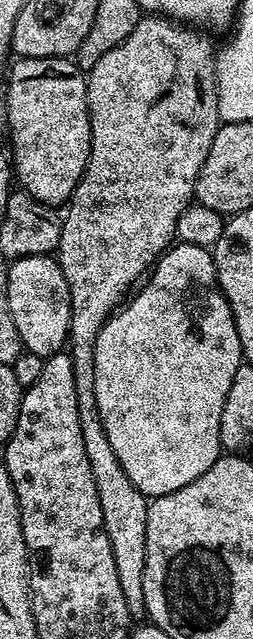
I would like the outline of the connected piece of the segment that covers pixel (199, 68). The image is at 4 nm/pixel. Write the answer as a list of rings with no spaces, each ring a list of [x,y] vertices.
[[[145,16],[142,17],[141,22],[135,28],[135,32],[131,32],[131,36],[127,36],[122,40],[119,45],[115,48],[111,48],[111,52],[107,52],[107,56],[102,56],[99,60],[99,64],[95,64],[87,72],[87,81],[85,87],[87,88],[87,104],[89,105],[89,119],[91,120],[91,152],[89,153],[89,159],[87,160],[87,168],[83,172],[83,176],[79,180],[79,184],[75,188],[75,192],[69,197],[67,203],[67,209],[69,211],[63,214],[61,218],[61,239],[57,245],[55,251],[55,257],[58,264],[63,268],[63,276],[67,280],[67,288],[69,289],[69,295],[71,296],[71,320],[69,321],[69,340],[67,343],[67,352],[73,358],[73,367],[75,368],[75,400],[79,404],[79,428],[83,432],[83,452],[87,452],[87,464],[91,464],[91,476],[95,476],[95,492],[99,492],[99,508],[103,508],[103,524],[105,525],[105,531],[107,532],[107,540],[111,540],[111,556],[115,556],[115,572],[119,575],[119,584],[123,587],[123,600],[127,600],[127,608],[129,609],[129,615],[132,619],[139,620],[146,615],[145,613],[145,600],[143,598],[143,568],[147,564],[147,512],[149,511],[150,499],[145,497],[143,492],[139,492],[139,488],[135,488],[135,484],[131,484],[130,478],[127,476],[127,472],[123,472],[123,464],[119,464],[119,456],[115,456],[115,448],[111,448],[111,440],[107,440],[107,432],[103,428],[103,420],[99,416],[99,404],[95,400],[95,340],[99,336],[99,332],[103,328],[103,324],[107,319],[114,314],[114,312],[134,293],[135,287],[148,275],[149,271],[153,269],[153,265],[157,263],[158,258],[169,249],[170,246],[174,245],[175,239],[177,238],[176,225],[179,224],[180,214],[187,209],[194,201],[193,193],[195,192],[195,184],[197,183],[197,177],[199,172],[203,168],[203,160],[207,160],[207,152],[211,152],[211,140],[215,140],[215,132],[217,127],[222,125],[221,117],[219,116],[219,108],[217,107],[217,60],[215,57],[215,45],[208,38],[206,31],[201,28],[194,28],[189,24],[182,24],[174,19],[166,18],[164,16]]]

